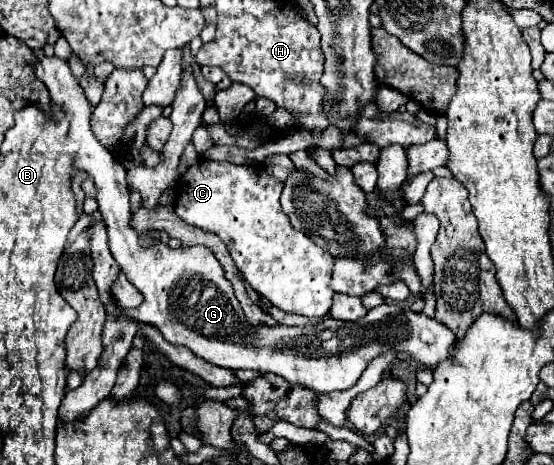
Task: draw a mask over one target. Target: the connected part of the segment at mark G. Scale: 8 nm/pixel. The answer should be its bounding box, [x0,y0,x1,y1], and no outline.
[32,54,456,392]

